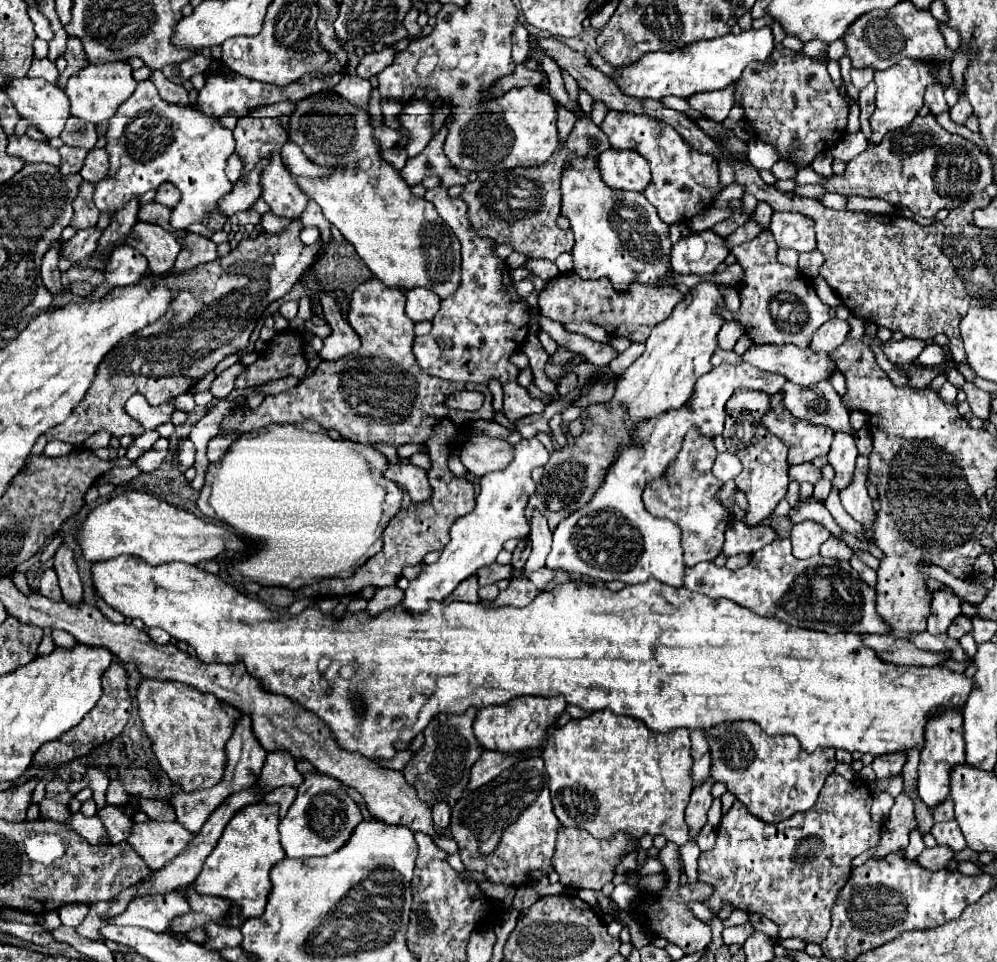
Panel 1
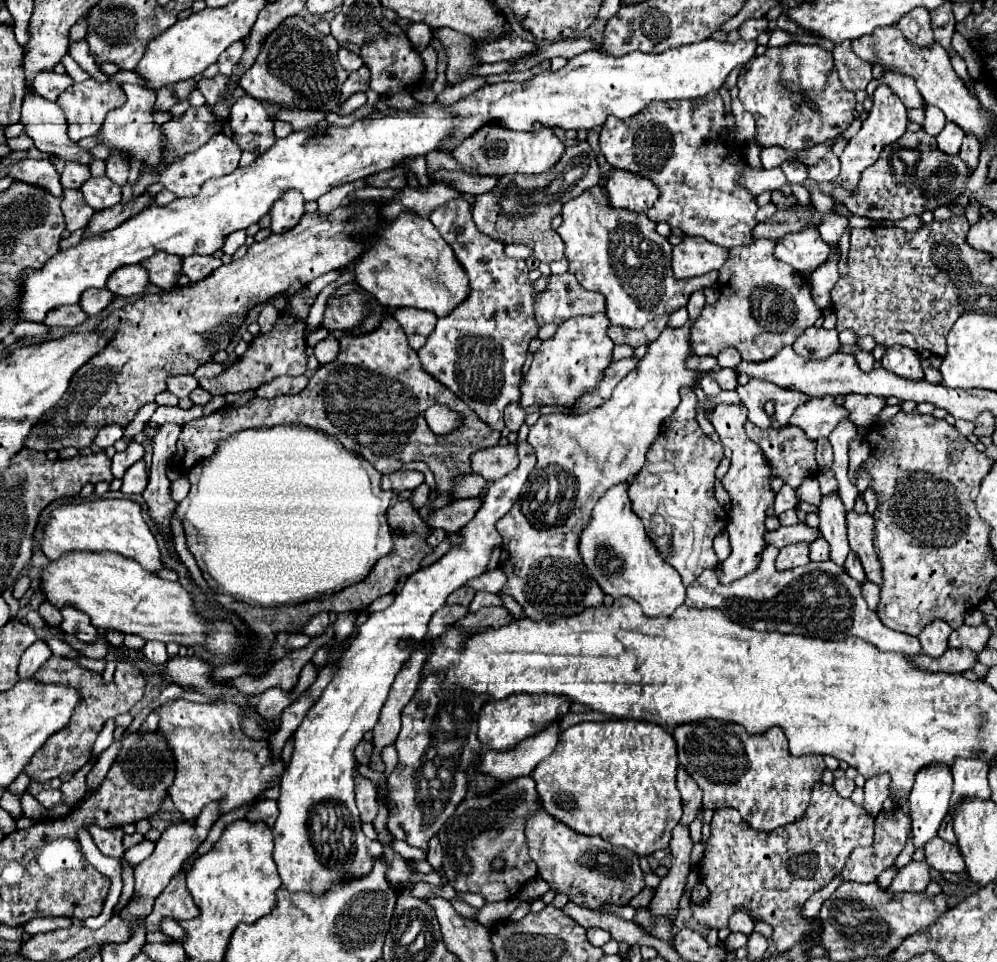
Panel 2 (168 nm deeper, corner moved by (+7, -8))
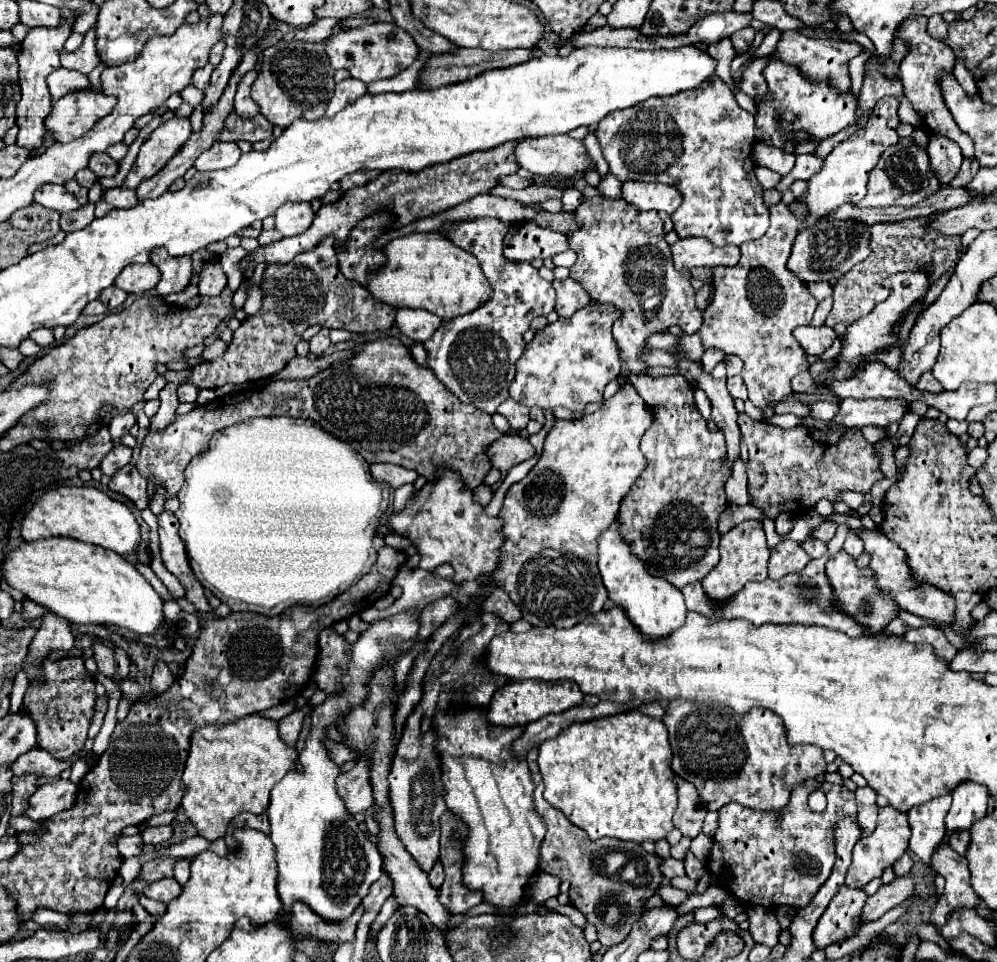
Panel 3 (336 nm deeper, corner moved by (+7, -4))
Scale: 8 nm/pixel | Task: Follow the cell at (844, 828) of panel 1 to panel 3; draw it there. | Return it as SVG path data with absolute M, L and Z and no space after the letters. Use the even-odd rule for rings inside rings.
M806 780L796 786L788 808L778 814L754 812L740 804L726 804L718 810L720 820L706 866L716 882L726 886L742 904L760 904L764 908L782 904L806 906L832 872L836 860L836 822L840 818L856 818L856 812L856 796L852 790L828 782L820 784L818 780ZM818 788L822 788L828 798L828 808L824 812L812 812L808 808L808 796Z

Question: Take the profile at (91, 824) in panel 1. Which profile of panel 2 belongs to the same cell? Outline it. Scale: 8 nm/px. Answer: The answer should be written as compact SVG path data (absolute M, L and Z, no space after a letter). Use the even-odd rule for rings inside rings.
M90 826L88 832L94 836L94 842L96 842L96 846L102 854L112 856L112 858L122 858L122 854L126 852L126 848L122 844L122 838L124 838L122 828L104 830L104 828L98 828L98 826Z

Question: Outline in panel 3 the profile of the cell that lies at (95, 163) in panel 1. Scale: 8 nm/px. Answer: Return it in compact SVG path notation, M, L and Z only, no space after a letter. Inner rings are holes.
M108 188L102 192L102 200L114 208L132 208L138 202L136 192L126 188Z

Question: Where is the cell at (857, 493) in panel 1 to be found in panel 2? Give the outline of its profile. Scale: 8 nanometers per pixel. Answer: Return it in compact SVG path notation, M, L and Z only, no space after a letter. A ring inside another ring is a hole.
M850 512L846 516L850 548L858 554L866 578L876 586L882 586L882 566L874 550L874 518L870 514Z

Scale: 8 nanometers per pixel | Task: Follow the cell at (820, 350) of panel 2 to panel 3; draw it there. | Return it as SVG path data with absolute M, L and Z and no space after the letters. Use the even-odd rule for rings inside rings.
M800 326L794 330L794 338L800 342L800 346L806 350L806 354L820 356L832 346L836 334L828 326L818 326L818 328Z

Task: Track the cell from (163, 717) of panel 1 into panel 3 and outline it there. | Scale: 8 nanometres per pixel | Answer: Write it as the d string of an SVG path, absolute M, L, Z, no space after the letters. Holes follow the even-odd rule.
M260 714L244 716L222 726L196 728L190 736L180 806L202 838L210 842L224 838L228 822L240 812L260 814L268 808L272 786L296 766L296 758L298 752L282 742L278 722Z

